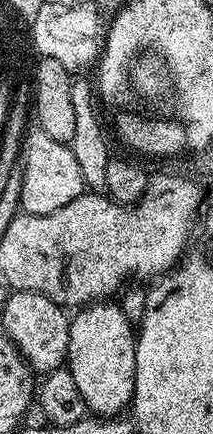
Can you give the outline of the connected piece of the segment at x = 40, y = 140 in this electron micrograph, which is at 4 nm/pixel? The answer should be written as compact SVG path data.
M40 127L26 133L19 168L23 171L22 214L31 217L51 215L51 211L67 207L67 203L86 192L83 171L79 171L79 159L75 159L73 148L64 141L51 139L51 135L44 133Z

